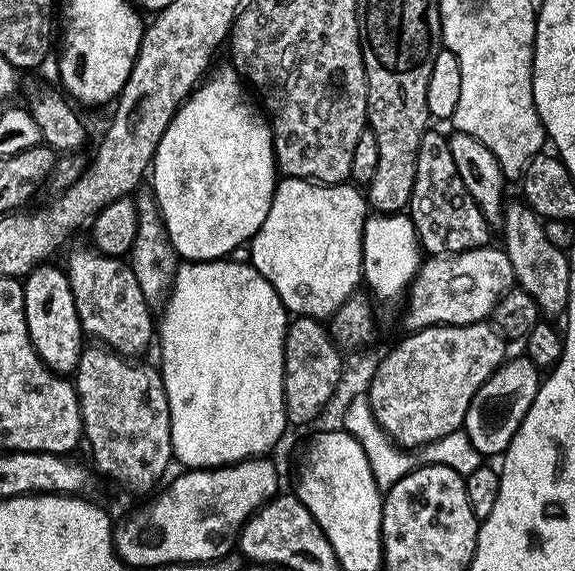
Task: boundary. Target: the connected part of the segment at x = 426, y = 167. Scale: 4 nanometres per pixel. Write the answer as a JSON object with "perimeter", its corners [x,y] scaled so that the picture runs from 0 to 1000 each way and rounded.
{"perimeter":[[[755,222],[743,224],[737,243],[730,243],[730,264],[723,271],[723,320],[717,327],[710,377],[727,406],[732,434],[748,447],[837,436],[854,420],[854,396],[845,392],[821,342],[814,342],[807,313],[800,313],[800,299],[793,299],[781,238],[774,231],[760,233]]]}

